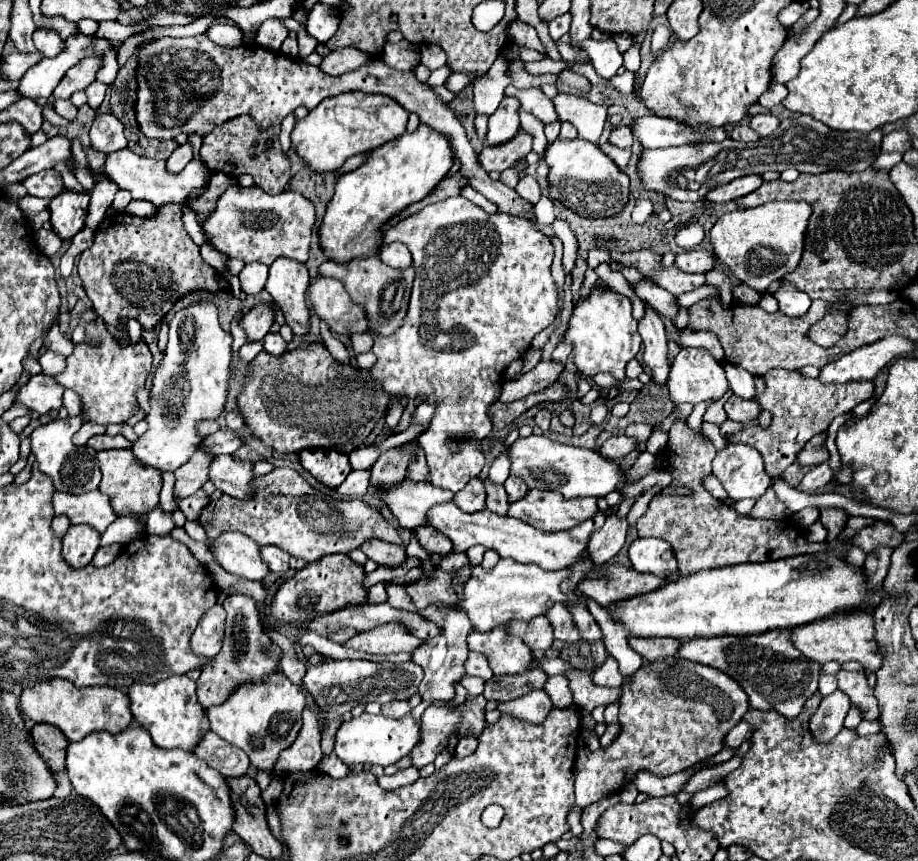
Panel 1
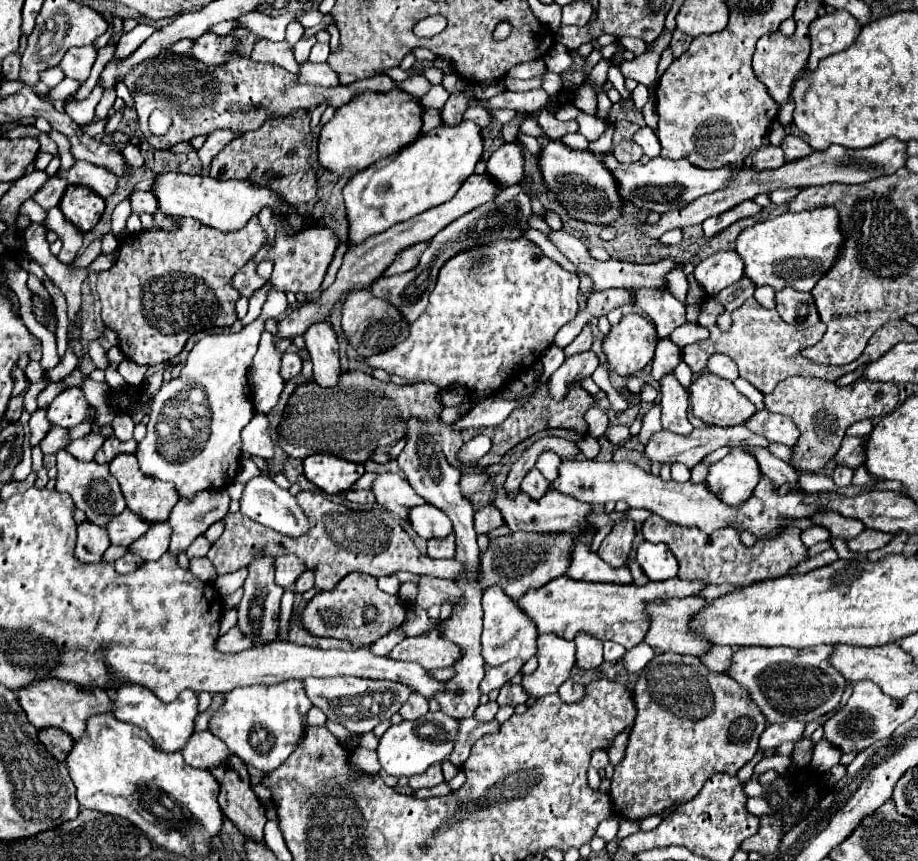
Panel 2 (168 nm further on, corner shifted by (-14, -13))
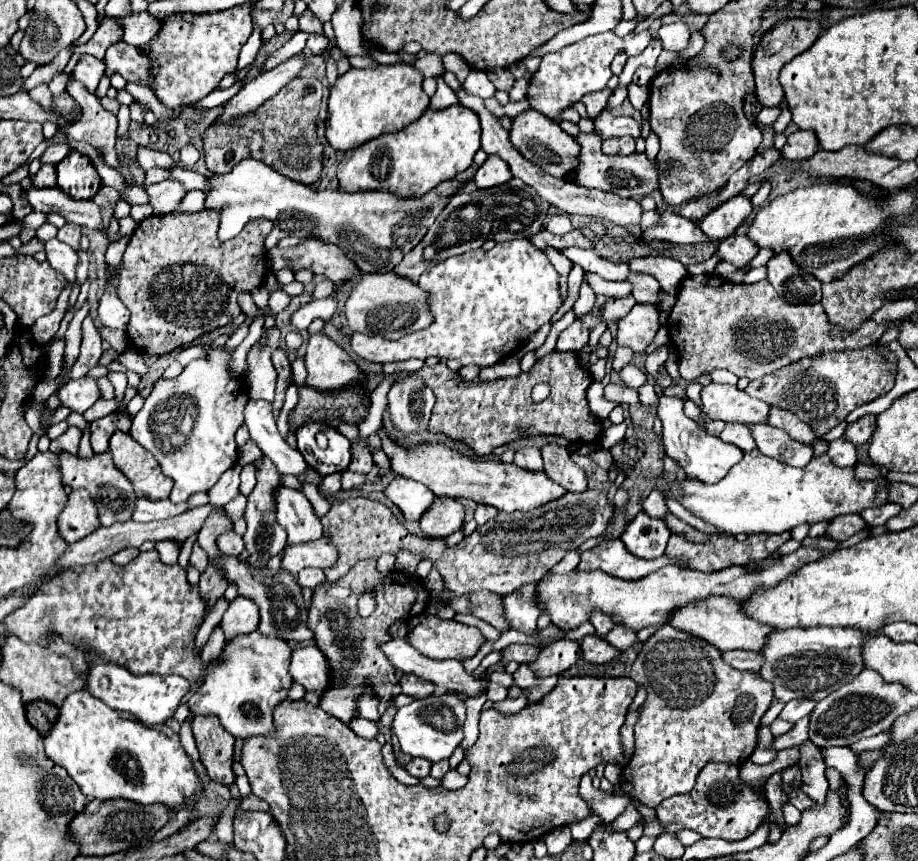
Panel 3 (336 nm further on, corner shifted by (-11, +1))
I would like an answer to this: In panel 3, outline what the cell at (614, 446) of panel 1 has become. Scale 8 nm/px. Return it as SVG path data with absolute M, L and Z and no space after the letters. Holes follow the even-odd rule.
M754 424L750 426L750 430L758 450L778 462L784 462L788 466L806 466L814 456L810 444L798 444L780 428L774 428L770 424Z

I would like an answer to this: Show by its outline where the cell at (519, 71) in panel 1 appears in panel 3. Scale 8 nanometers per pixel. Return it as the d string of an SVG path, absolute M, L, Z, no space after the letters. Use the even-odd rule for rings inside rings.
M491 68L487 70L489 80L494 84L497 90L509 92L514 85L515 79L507 68Z

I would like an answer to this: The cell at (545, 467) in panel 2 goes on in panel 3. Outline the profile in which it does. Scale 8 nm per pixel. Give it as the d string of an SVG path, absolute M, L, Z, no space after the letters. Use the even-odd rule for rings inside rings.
M558 444L544 446L542 458L544 458L544 472L550 476L550 480L558 482L568 492L586 490L586 474L572 462L570 452L564 446Z

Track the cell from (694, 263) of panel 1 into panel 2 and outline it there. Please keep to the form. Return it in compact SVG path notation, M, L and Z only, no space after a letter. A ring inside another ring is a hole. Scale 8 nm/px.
M717 252L699 262L693 274L697 282L707 290L707 294L715 296L723 288L743 278L743 262L735 252Z

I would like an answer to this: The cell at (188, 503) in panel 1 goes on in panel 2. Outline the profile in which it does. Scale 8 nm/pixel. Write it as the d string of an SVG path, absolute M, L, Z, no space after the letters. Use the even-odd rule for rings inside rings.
M201 534L201 536L195 538L195 542L187 548L187 556L189 556L189 558L193 558L193 556L205 556L209 548L211 548L209 540L205 538L205 534Z

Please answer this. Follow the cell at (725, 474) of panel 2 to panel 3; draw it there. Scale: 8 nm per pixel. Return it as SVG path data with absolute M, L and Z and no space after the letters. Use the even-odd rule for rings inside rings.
M660 396L658 416L660 416L662 426L664 426L662 442L664 442L666 456L672 458L684 470L686 478L690 478L690 480L720 482L730 472L730 468L734 464L738 464L744 456L744 452L740 448L736 448L734 444L726 444L726 442L718 440L716 436L708 436L706 432L702 432L698 428L698 424L684 414L682 400L678 400L678 398Z

